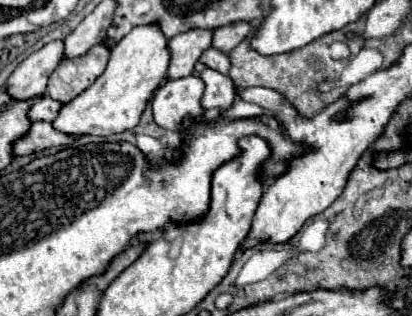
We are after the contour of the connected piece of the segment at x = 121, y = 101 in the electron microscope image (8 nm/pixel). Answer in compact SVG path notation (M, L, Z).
M159 25L135 27L125 35L109 55L107 69L103 75L81 95L61 107L61 113L53 119L53 127L61 133L79 137L79 135L113 135L129 131L139 123L139 117L151 99L153 91L167 77L169 67L169 49L167 39L163 37Z

